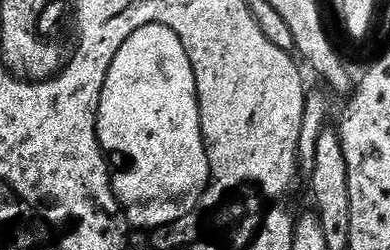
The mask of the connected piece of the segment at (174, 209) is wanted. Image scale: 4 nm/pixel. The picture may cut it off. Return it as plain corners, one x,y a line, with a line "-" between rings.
160,25
143,26
127,38
110,65
102,85
96,114
96,140
112,172
112,188
120,202
129,228
155,233
179,219
189,218
200,198
205,198
212,174
200,124
200,102
196,92
193,66
172,29

